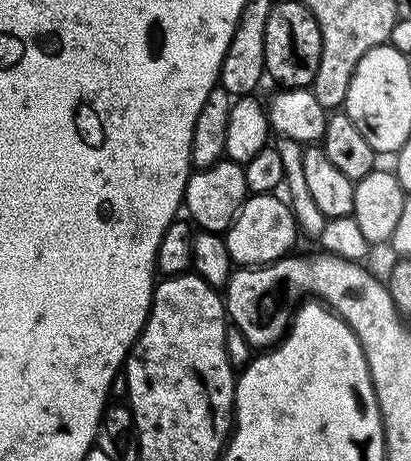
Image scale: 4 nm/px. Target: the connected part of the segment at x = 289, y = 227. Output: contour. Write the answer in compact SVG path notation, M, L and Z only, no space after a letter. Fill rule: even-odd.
M276 192L270 194L249 193L247 200L236 214L236 219L232 221L230 228L224 234L224 243L237 267L268 266L272 262L277 262L279 258L287 258L293 253L292 245L296 242L296 236L298 237L296 218L292 214L289 203L283 197L280 199L278 195L279 193Z

